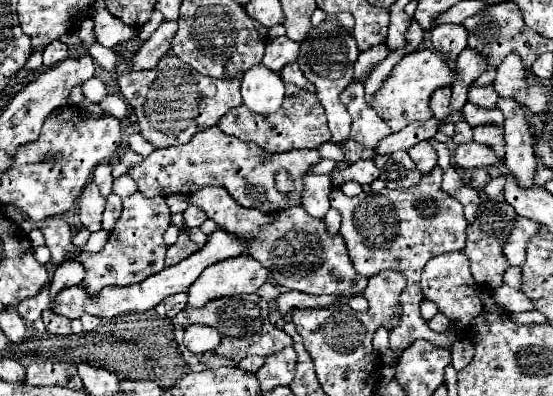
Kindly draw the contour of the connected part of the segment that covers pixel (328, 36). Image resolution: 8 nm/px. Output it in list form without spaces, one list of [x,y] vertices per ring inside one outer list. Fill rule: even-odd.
[[[330,17],[324,19],[318,27],[310,29],[306,39],[300,43],[298,65],[300,65],[302,73],[308,77],[308,81],[312,81],[316,85],[318,99],[328,115],[328,127],[332,133],[330,141],[336,145],[344,145],[344,141],[348,139],[348,133],[350,133],[350,115],[348,115],[346,107],[338,101],[338,95],[354,79],[354,61],[356,61],[358,53],[360,51],[356,47],[354,37],[348,31],[344,31],[336,19],[330,19]]]

